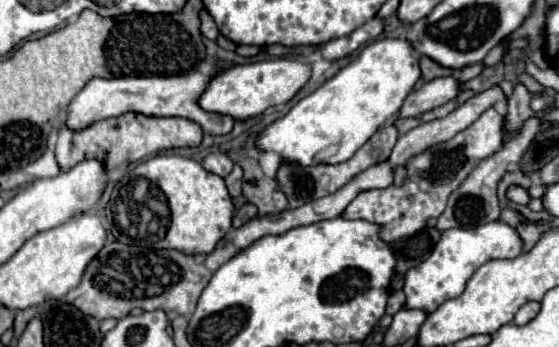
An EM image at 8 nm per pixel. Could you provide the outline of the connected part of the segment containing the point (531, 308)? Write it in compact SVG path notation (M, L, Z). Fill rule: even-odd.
M526 302L514 316L514 324L524 324L530 322L536 314L540 312L540 302Z

